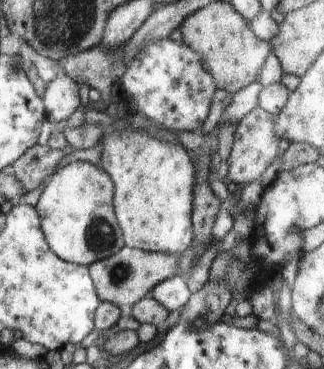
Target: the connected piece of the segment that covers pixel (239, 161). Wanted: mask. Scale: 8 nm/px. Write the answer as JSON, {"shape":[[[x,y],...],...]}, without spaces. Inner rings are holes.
{"shape":[[[259,106],[255,107],[238,122],[232,149],[226,158],[227,175],[223,181],[227,186],[230,183],[245,186],[252,180],[260,179],[265,169],[281,154],[283,146],[276,133],[276,115]]]}

